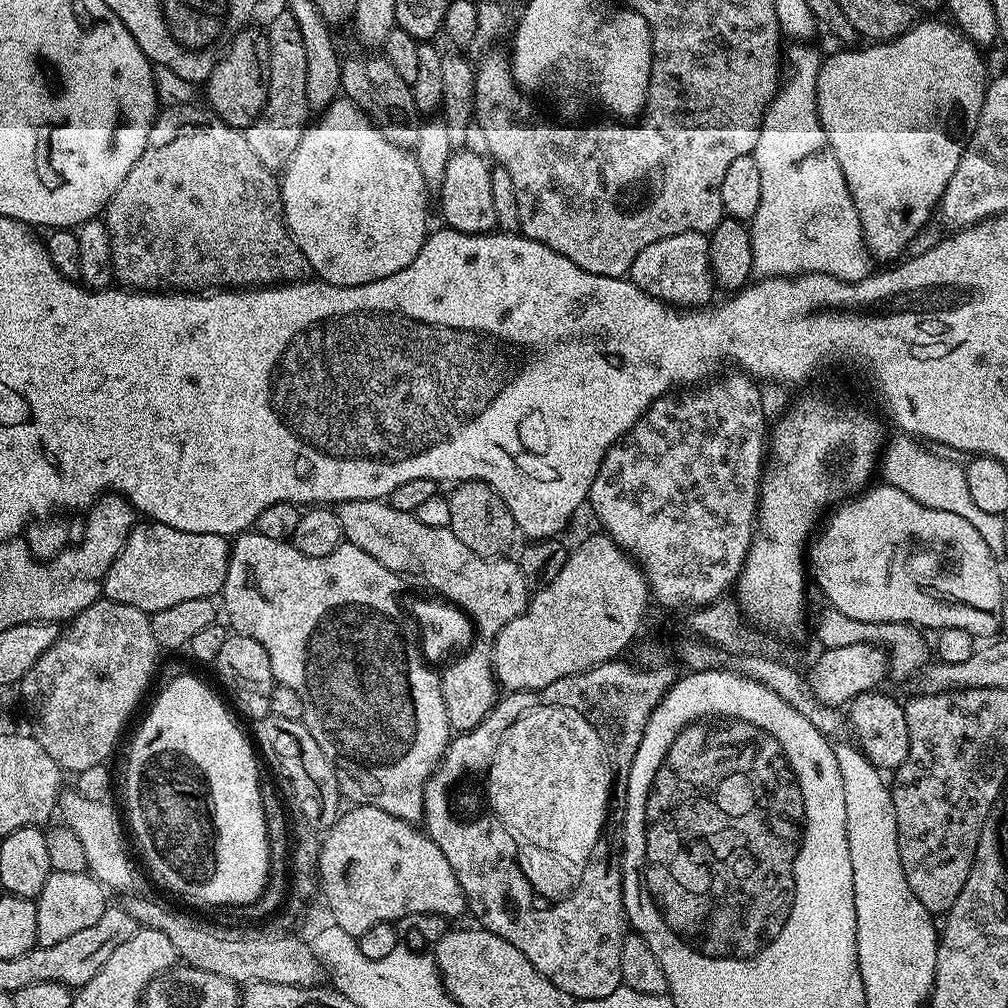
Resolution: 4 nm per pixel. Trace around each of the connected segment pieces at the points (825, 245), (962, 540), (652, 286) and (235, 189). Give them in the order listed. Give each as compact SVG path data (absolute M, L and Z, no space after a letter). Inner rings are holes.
M812 46L792 47L794 48L790 49L789 52L787 49L786 52L787 63L788 60L792 63L792 69L789 72L787 69L786 75L783 77L780 85L780 91L776 93L776 97L772 99L771 104L769 104L766 110L764 127L760 129L760 133L758 134L758 146L752 151L751 155L758 162L758 170L762 177L762 198L758 202L758 210L754 214L754 218L750 222L752 253L754 254L752 271L760 278L767 278L769 276L805 276L813 272L814 274L833 276L846 282L858 282L862 278L872 275L874 271L874 257L869 252L864 241L862 222L858 218L858 210L854 206L854 198L846 186L846 178L842 174L842 166L838 166L838 158L834 158L834 150L830 146L826 130L820 124L820 115L818 114L818 106L816 105L816 79L820 73L822 56L819 56L814 49L808 48Z
M883 482L876 483L873 483L867 490L835 505L831 509L832 517L828 521L826 521L827 519L823 521L824 529L822 529L822 524L807 549L806 564L810 569L811 579L812 576L816 579L821 594L828 599L827 603L831 607L837 608L842 614L846 614L846 618L854 618L858 622L910 624L921 630L957 628L966 630L971 636L977 638L995 637L1001 631L1000 615L1006 588L1000 581L999 570L996 569L997 557L992 556L990 546L986 546L986 542L982 542L982 534L978 534L978 530L974 530L974 526L970 526L970 522L966 522L966 518L958 518L958 514L950 514L950 510L934 510L930 506L922 506L922 502L914 502L914 498L910 498L910 494L902 494L902 490Z
M687 232L650 242L650 246L646 246L646 250L642 250L638 258L634 258L627 279L655 300L681 310L711 305L714 277L712 268L708 265L708 236L703 232Z
M199 103L183 104L182 106L174 106L173 108L164 108L152 122L152 129L148 135L148 145L146 150L142 150L142 158L138 158L138 162L134 162L134 166L130 166L130 174L126 174L126 185L117 190L114 198L110 198L106 209L106 223L108 225L108 233L110 234L110 254L112 255L112 274L117 285L123 286L129 290L138 292L198 292L201 290L247 290L249 288L263 288L265 286L275 286L285 282L299 282L309 275L310 269L308 260L302 254L302 250L298 250L298 246L294 242L294 238L288 233L288 227L284 225L284 207L282 206L282 198L280 197L280 182L277 173L273 169L262 166L262 162L254 154L254 149L250 146L250 142L246 142L243 131L239 128L232 128L215 112L207 107L199 108Z

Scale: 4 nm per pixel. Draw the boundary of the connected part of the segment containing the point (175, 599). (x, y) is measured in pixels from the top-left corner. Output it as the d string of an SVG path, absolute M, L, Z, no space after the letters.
M155 522L137 523L106 574L103 595L114 603L128 603L149 614L166 610L170 606L178 606L178 602L190 602L190 598L215 597L226 582L229 551L230 540L226 536L190 534L186 530L174 530L170 526Z

